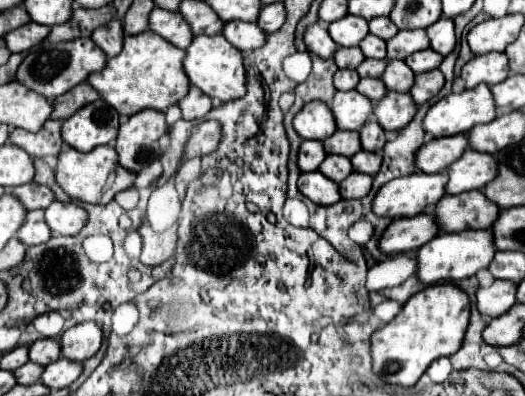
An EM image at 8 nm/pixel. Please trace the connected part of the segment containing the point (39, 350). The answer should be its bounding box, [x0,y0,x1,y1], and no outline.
[29,339,61,365]

